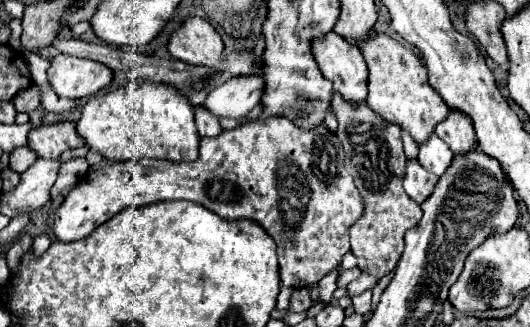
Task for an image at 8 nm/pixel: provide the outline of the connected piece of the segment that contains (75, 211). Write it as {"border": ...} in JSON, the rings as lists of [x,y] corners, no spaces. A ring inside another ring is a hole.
{"border":[[[268,118],[266,122],[254,120],[250,124],[242,124],[234,130],[226,130],[216,140],[200,140],[200,158],[194,162],[166,162],[166,160],[140,160],[140,162],[104,162],[98,168],[90,170],[86,178],[82,178],[64,198],[62,206],[56,210],[54,234],[62,242],[82,240],[94,228],[116,216],[118,212],[134,206],[148,206],[166,200],[190,200],[196,202],[210,212],[218,214],[224,220],[254,220],[258,222],[276,242],[278,246],[278,264],[280,264],[280,284],[286,288],[308,288],[320,278],[324,278],[330,270],[342,264],[342,256],[350,252],[350,234],[348,228],[364,214],[364,202],[356,192],[352,176],[344,168],[344,152],[340,148],[340,140],[336,134],[326,130],[324,126],[312,128],[310,132],[302,132],[294,128],[288,118]],[[322,138],[322,144],[328,146],[328,152],[336,150],[338,160],[338,176],[330,182],[322,182],[316,178],[312,170],[312,150],[316,140]]]}

